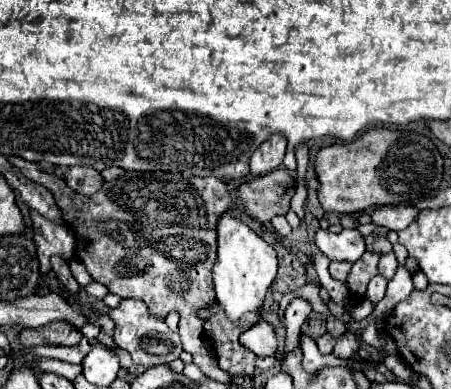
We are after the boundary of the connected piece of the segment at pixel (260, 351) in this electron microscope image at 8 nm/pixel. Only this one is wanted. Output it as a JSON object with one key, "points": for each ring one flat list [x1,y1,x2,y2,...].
{"points":[[259,321,251,329,245,331,245,335,239,337,239,343,253,351,255,355,275,355,279,349,279,339,275,333,275,327,267,321]]}

